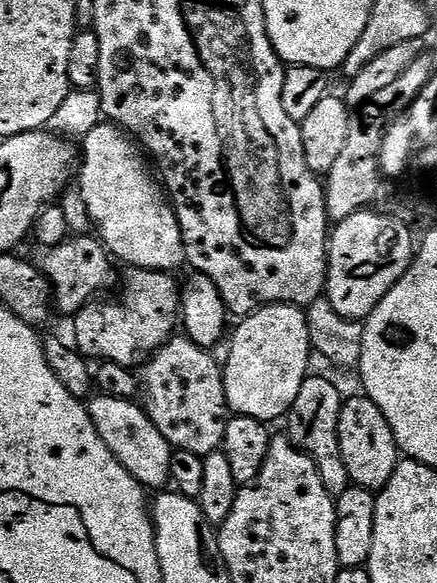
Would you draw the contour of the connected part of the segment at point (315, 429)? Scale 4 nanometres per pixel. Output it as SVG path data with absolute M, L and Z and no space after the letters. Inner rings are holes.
M308 376L301 384L301 392L297 392L297 400L293 400L285 418L286 437L317 464L321 480L325 480L325 488L336 500L352 485L349 472L339 455L339 421L344 401L344 395L339 395L338 388L329 379Z

